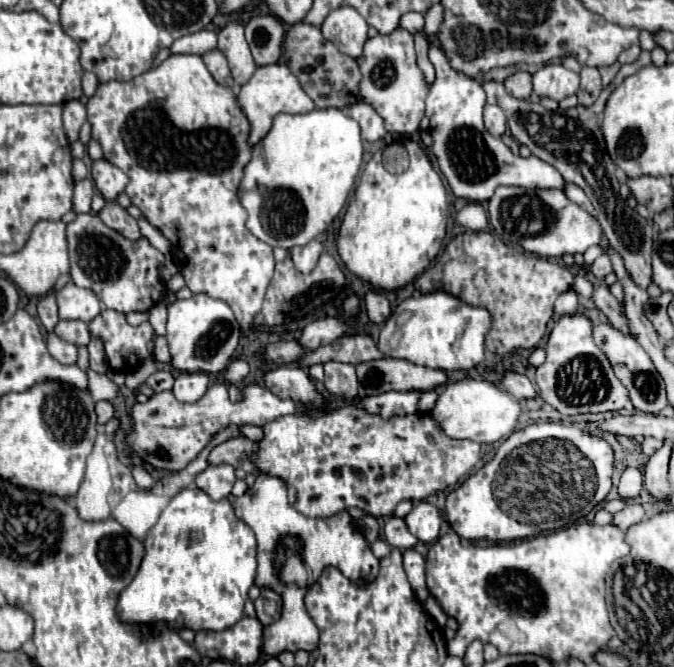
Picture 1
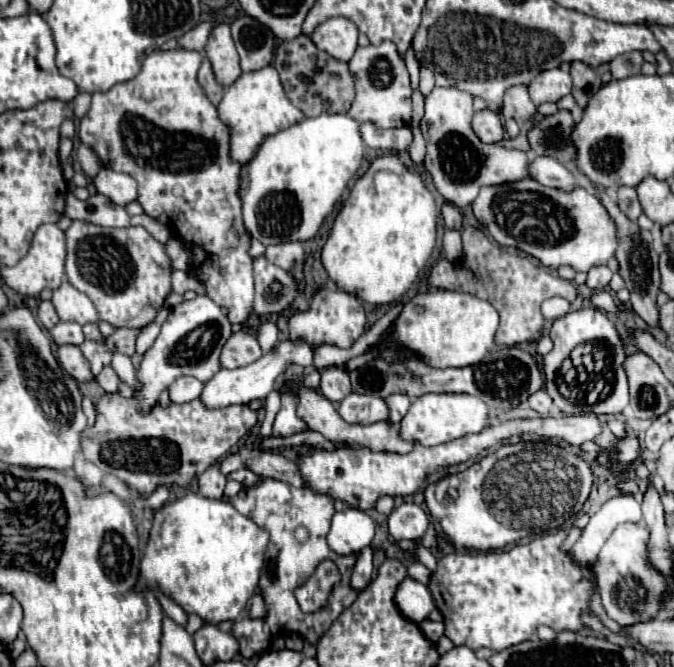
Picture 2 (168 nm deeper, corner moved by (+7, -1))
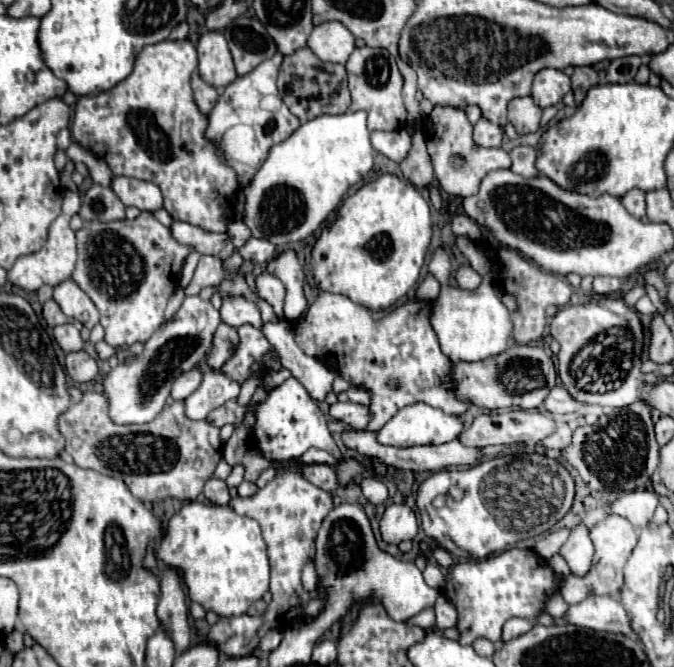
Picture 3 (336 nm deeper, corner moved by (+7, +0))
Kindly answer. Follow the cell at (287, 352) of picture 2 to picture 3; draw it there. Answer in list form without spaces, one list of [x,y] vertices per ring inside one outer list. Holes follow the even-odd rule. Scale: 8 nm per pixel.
[[[206,369],[200,387],[184,401],[190,419],[206,419],[210,411],[218,409],[230,399],[240,395],[240,383],[226,377],[222,371]]]

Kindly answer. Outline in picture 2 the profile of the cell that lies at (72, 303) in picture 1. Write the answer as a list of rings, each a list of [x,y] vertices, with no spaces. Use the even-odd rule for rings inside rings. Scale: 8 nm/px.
[[[68,280],[60,284],[60,288],[54,290],[52,304],[60,316],[60,320],[72,320],[78,324],[88,324],[88,322],[98,322],[98,314],[90,298],[82,292],[78,292]]]

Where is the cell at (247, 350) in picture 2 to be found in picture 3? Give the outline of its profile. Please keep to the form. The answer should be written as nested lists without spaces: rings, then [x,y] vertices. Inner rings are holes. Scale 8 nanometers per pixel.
[[[220,323],[220,327],[216,329],[216,335],[214,335],[210,357],[206,361],[208,367],[220,369],[234,355],[236,345],[238,345],[238,331],[226,323]]]

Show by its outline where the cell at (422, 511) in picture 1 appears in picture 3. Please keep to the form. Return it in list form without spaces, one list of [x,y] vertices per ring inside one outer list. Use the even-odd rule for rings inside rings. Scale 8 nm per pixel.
[[[406,503],[388,505],[380,521],[380,531],[386,543],[398,545],[404,539],[414,539],[418,535],[418,519],[414,509]]]

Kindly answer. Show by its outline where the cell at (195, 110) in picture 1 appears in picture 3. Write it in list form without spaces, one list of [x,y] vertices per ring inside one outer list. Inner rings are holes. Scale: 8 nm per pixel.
[[[162,41],[158,45],[146,45],[136,57],[130,77],[120,81],[114,89],[102,91],[92,97],[80,97],[74,111],[72,135],[84,147],[102,157],[114,175],[126,175],[140,181],[154,181],[162,189],[164,209],[176,221],[198,225],[204,231],[226,233],[228,209],[234,209],[236,193],[240,189],[236,171],[218,157],[218,147],[206,137],[208,115],[204,115],[194,103],[190,75],[198,67],[196,45],[184,41]]]

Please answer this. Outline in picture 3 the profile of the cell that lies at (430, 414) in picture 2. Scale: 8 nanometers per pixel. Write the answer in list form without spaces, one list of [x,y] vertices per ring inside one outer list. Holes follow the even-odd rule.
[[[414,403],[400,409],[380,431],[378,441],[392,447],[410,447],[410,445],[440,445],[456,439],[464,429],[464,423],[458,415],[446,415],[442,409],[434,409],[426,403]]]

